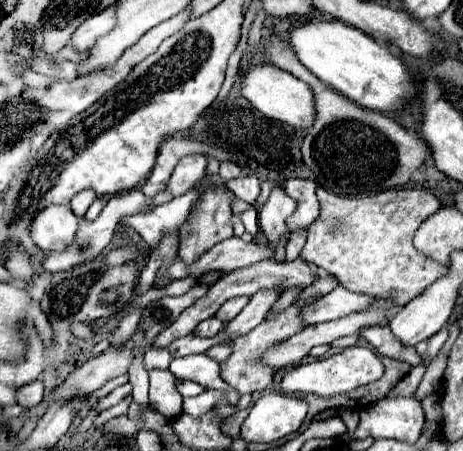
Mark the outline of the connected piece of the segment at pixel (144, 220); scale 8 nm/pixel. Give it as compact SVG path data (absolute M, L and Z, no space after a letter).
M187 190L185 194L173 198L171 202L157 206L155 212L125 216L125 218L119 220L119 224L129 226L135 232L139 232L141 238L153 250L161 242L163 232L167 232L167 230L179 230L179 226L183 224L183 220L187 220L187 216L191 212L191 204L195 202L195 196L197 196L197 192Z

